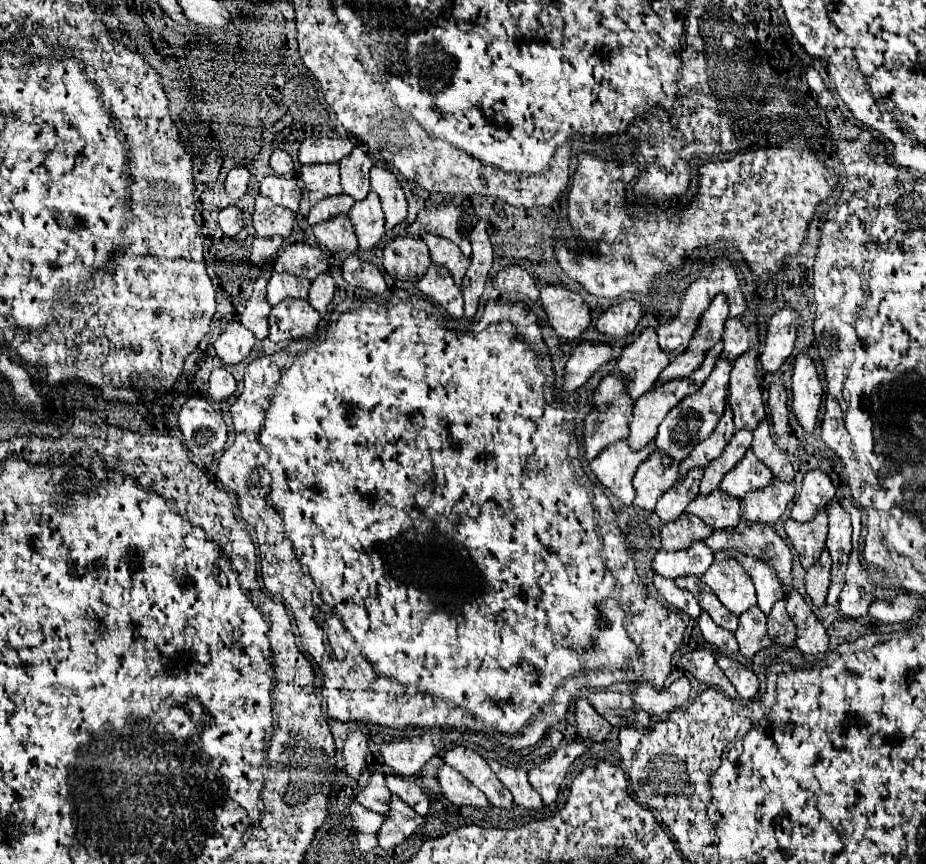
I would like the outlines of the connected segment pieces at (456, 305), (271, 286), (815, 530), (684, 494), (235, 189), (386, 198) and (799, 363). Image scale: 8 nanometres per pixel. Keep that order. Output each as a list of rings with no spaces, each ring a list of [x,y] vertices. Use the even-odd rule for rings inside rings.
[[[430,268],[430,272],[418,280],[416,288],[434,298],[452,318],[462,318],[462,294],[460,288],[454,286],[454,280],[450,280],[450,274],[446,268]]]
[[[272,272],[272,276],[268,278],[266,300],[272,306],[276,306],[278,302],[282,302],[284,298],[306,300],[308,298],[308,290],[310,290],[310,280],[298,278],[298,276],[290,276],[290,274]]]
[[[818,516],[818,520],[812,520],[810,524],[794,524],[794,520],[788,520],[784,524],[784,530],[800,558],[802,568],[808,570],[824,550],[824,542],[828,534],[826,516]]]
[[[690,470],[688,476],[682,480],[682,484],[676,486],[674,492],[666,492],[662,500],[656,504],[656,516],[662,522],[674,522],[684,514],[684,508],[698,496],[698,484],[702,480],[702,470]]]
[[[246,168],[230,170],[228,178],[226,178],[226,192],[228,192],[228,196],[232,200],[240,200],[246,194],[248,180],[250,180],[250,172]]]
[[[374,166],[370,172],[370,188],[382,200],[382,210],[386,214],[386,230],[390,232],[398,224],[402,224],[408,216],[408,204],[400,188],[400,182],[384,166]]]
[[[798,354],[792,374],[792,412],[806,432],[814,430],[822,404],[822,384],[808,354]]]

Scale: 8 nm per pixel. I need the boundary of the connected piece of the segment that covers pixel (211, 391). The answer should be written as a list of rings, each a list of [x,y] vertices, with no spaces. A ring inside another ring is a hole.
[[[216,368],[210,374],[210,382],[208,382],[208,396],[214,402],[222,402],[228,396],[232,396],[236,390],[236,380],[234,376],[226,370],[226,368]]]

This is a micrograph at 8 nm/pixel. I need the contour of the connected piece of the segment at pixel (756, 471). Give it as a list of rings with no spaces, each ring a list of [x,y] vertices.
[[[748,452],[744,456],[742,464],[738,464],[738,468],[734,468],[734,472],[728,472],[722,478],[720,492],[724,492],[724,494],[740,500],[748,492],[762,490],[762,488],[766,488],[770,484],[772,484],[770,470],[760,460],[754,460],[752,452]]]

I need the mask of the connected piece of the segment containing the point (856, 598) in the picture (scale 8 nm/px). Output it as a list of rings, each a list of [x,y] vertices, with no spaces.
[[[840,500],[840,506],[850,514],[852,518],[852,552],[850,552],[850,562],[846,570],[846,582],[838,600],[838,608],[842,614],[848,618],[860,618],[868,614],[868,608],[872,604],[872,592],[874,588],[868,582],[868,572],[860,564],[860,554],[858,554],[858,540],[860,540],[860,512],[850,500]]]

